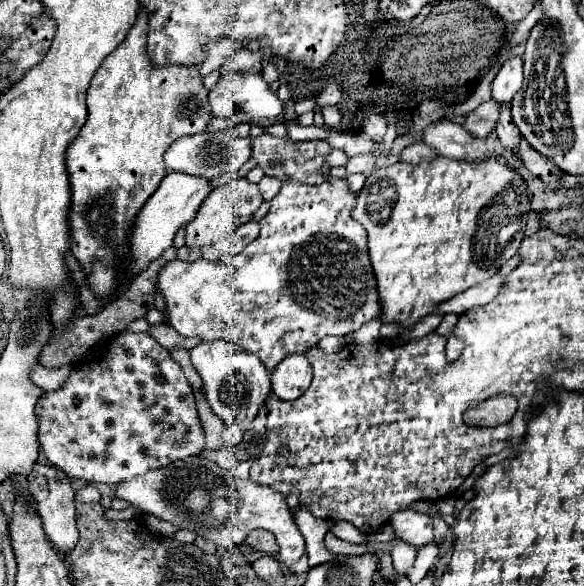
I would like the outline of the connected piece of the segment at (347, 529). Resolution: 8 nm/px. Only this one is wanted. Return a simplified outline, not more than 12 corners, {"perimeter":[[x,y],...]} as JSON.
{"perimeter":[[337,521],[331,531],[347,543],[367,543],[355,525]]}

